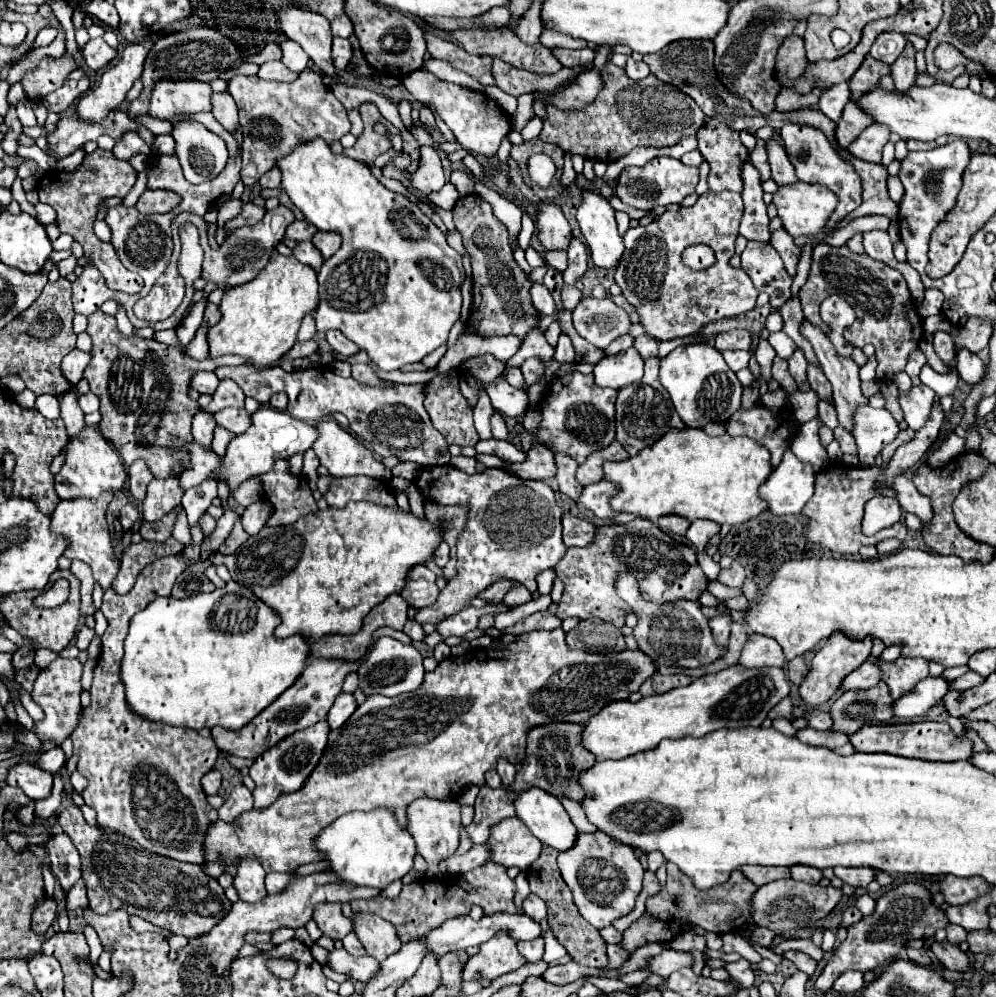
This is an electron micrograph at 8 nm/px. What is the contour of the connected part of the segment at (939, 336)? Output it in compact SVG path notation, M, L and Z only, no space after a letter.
M937 332L937 334L933 336L933 346L935 346L937 356L939 356L945 364L949 364L949 362L955 358L955 346L953 346L951 336L949 336L947 332Z

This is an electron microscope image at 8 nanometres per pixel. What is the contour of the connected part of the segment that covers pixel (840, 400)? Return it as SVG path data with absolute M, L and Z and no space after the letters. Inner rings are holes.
M803 320L799 330L801 330L801 336L805 340L809 340L809 344L813 346L813 352L815 352L819 364L821 364L821 370L827 376L827 380L831 382L831 386L833 386L833 406L835 406L837 416L839 416L839 426L843 426L847 432L851 432L853 426L855 426L855 422L853 422L855 410L859 406L867 406L869 404L869 400L861 394L861 388L859 388L859 384L861 384L861 380L859 380L859 366L851 358L839 356L837 350L833 348L831 340L819 328L815 328L809 320Z

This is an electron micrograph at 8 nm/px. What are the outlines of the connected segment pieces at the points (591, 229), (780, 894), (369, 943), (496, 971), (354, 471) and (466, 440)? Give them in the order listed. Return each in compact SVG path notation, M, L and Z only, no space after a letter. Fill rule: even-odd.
M583 188L581 190L581 204L577 208L577 222L581 228L581 234L585 238L585 244L589 246L589 256L595 266L599 268L615 268L621 254L623 254L623 238L617 232L615 224L615 210L611 208L609 200L597 194L593 188Z
M791 878L775 880L757 890L751 902L751 914L757 926L765 926L769 930L781 930L787 934L795 928L803 928L825 918L839 904L841 896L843 896L841 888L833 888L833 886L805 884L805 882L795 882Z
M353 912L351 920L353 920L353 932L361 940L367 954L373 956L375 960L383 962L401 948L401 940L397 940L397 932L381 916Z
M497 932L491 940L481 944L481 952L471 956L463 968L463 980L487 978L495 980L507 972L521 968L527 960L517 952L517 940L507 932Z
M319 422L319 438L313 444L321 466L329 470L331 476L359 476L365 474L377 480L389 480L391 470L377 462L357 438L345 432L337 422Z
M435 376L431 382L427 382L425 408L433 426L445 436L447 444L473 447L479 442L479 434L473 426L473 412L459 392L457 376L451 380Z

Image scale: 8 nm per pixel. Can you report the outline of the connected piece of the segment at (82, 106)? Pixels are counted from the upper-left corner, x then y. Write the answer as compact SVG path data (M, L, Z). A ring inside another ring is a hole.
M149 36L149 38L145 38L143 42L129 44L129 46L123 50L123 54L121 54L119 62L115 64L115 68L107 68L105 74L101 76L99 86L97 86L93 92L85 94L85 96L77 102L75 112L77 112L77 116L79 116L81 120L85 120L85 122L93 122L93 124L99 124L99 122L101 122L111 110L115 110L115 108L125 100L125 96L127 96L129 88L133 86L133 82L135 82L137 78L141 78L143 62L145 62L147 52L149 52L151 46L153 46L153 40L155 40L155 36Z

